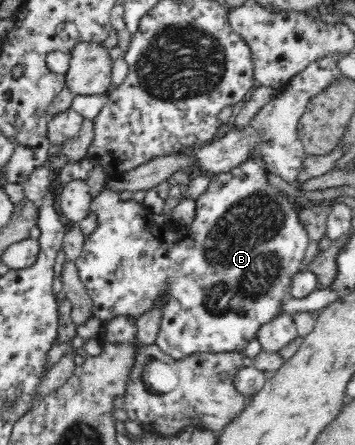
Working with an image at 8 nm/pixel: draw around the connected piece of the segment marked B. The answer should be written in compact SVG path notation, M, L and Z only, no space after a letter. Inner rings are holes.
M251 152L247 156L247 160L243 160L241 164L238 164L229 172L209 177L207 189L196 201L196 215L189 227L176 226L175 222L173 222L163 224L162 227L154 229L151 227L151 220L149 218L151 214L147 211L144 204L133 200L121 201L119 193L115 193L111 189L102 190L93 199L93 202L97 205L97 228L84 238L83 254L74 261L78 268L80 279L85 284L87 294L91 297L94 316L103 322L111 320L113 316L119 316L119 314L128 314L129 316L135 316L135 319L137 319L143 312L151 310L153 302L166 292L166 301L162 306L163 316L160 329L154 342L161 349L161 352L169 354L174 359L185 359L195 352L234 354L237 348L245 346L255 334L258 334L259 328L264 323L273 320L275 316L281 313L279 312L280 308L283 307L281 300L287 297L286 293L289 290L291 276L294 276L295 272L302 270L305 251L310 242L307 231L299 223L297 210L293 209L292 200L284 197L278 189L269 183L268 175L268 170L260 156Z

